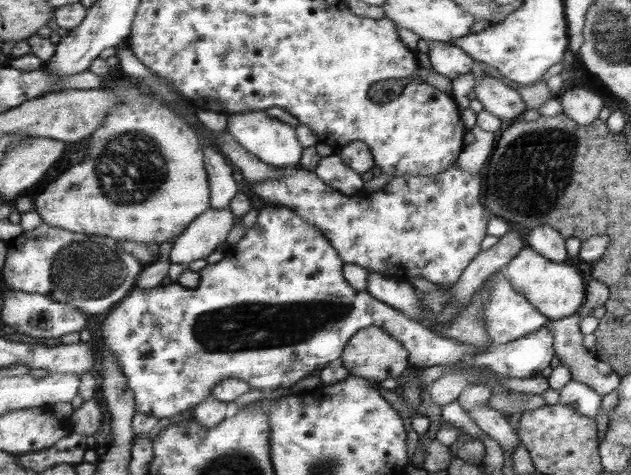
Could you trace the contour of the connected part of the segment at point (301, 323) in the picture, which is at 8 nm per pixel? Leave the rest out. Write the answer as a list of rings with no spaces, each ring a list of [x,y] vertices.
[[[266,206],[261,211],[257,212],[256,220],[253,225],[248,228],[236,244],[229,245],[226,254],[222,260],[218,260],[216,264],[206,264],[202,270],[198,271],[198,286],[196,288],[183,288],[176,283],[168,284],[168,286],[159,285],[154,289],[138,290],[134,288],[131,296],[126,296],[120,304],[116,305],[116,309],[108,312],[100,326],[101,338],[103,343],[102,350],[108,349],[115,358],[117,365],[120,366],[124,378],[127,380],[128,389],[135,394],[135,411],[144,412],[148,416],[156,418],[172,418],[180,412],[190,411],[199,403],[211,394],[212,389],[216,384],[224,379],[237,378],[242,382],[247,382],[250,390],[258,390],[262,392],[274,391],[279,389],[291,389],[294,382],[298,382],[300,378],[306,377],[312,370],[323,370],[318,368],[318,364],[331,363],[336,360],[343,352],[343,348],[347,346],[348,340],[351,339],[357,331],[364,330],[369,327],[380,328],[384,332],[388,332],[396,341],[400,341],[403,347],[407,349],[408,367],[428,368],[428,366],[451,365],[452,363],[466,363],[468,366],[478,365],[483,369],[491,370],[492,373],[498,376],[508,378],[528,378],[534,375],[541,374],[543,370],[549,366],[550,360],[554,358],[555,352],[553,349],[552,334],[548,332],[546,326],[541,327],[539,331],[531,335],[524,336],[521,339],[509,341],[508,343],[494,343],[486,348],[475,348],[475,346],[456,343],[456,341],[442,336],[436,335],[427,325],[418,321],[410,320],[408,316],[404,316],[403,312],[396,311],[386,304],[382,304],[365,291],[356,291],[347,284],[347,280],[343,274],[344,262],[340,258],[336,250],[331,247],[330,241],[311,224],[311,221],[304,220],[298,213],[284,206],[274,207]]]

